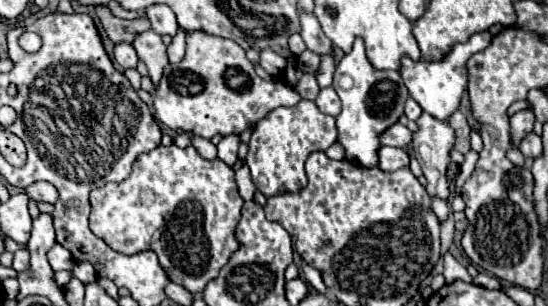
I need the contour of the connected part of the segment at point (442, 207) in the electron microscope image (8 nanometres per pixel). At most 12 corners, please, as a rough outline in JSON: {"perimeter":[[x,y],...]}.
{"perimeter":[[432,198],[432,210],[440,223],[449,215],[450,205],[440,198]]}

